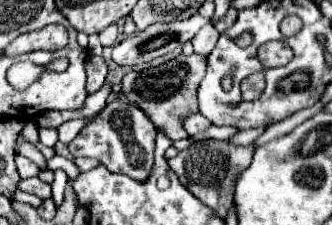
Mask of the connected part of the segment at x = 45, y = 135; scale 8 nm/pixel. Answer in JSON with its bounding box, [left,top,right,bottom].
[38,127,58,147]

